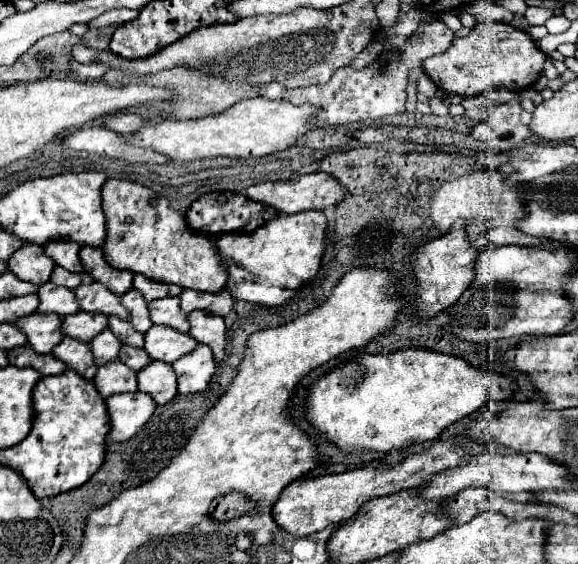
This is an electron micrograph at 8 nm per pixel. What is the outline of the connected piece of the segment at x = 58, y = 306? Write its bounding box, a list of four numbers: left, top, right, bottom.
[38,282,80,316]

